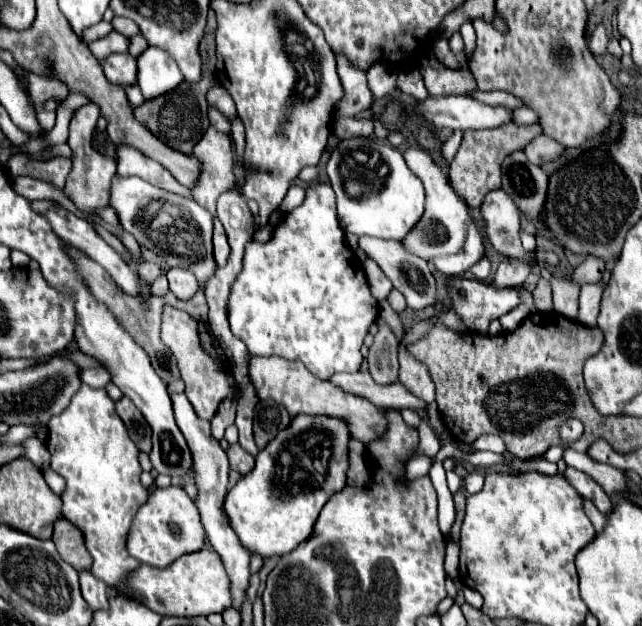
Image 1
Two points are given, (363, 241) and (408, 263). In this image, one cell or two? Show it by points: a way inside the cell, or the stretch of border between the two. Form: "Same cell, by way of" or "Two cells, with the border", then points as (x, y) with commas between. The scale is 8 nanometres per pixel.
Same cell, by way of (386, 254)

